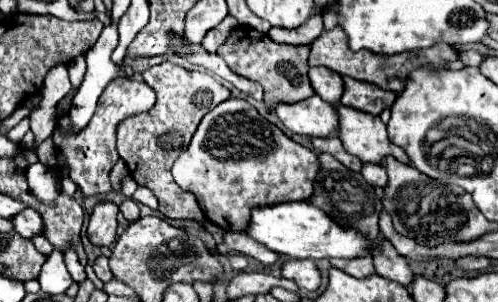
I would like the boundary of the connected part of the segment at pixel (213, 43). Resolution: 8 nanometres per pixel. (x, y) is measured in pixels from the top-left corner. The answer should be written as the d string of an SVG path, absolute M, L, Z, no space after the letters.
M227 16L217 28L213 28L213 30L207 32L207 36L203 38L203 46L205 46L209 52L215 52L215 50L227 40L229 32L231 32L233 28L237 28L237 26L239 26L239 22L237 22L233 16Z

